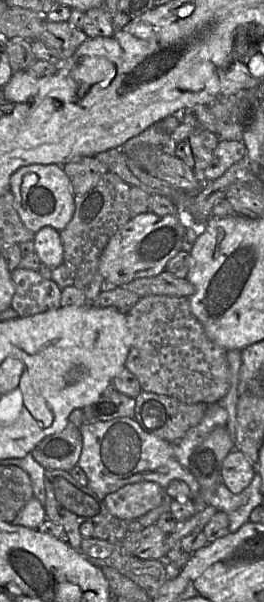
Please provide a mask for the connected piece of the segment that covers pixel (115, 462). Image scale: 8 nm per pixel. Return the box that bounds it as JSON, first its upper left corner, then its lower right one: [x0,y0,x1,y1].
[77,403,228,500]

